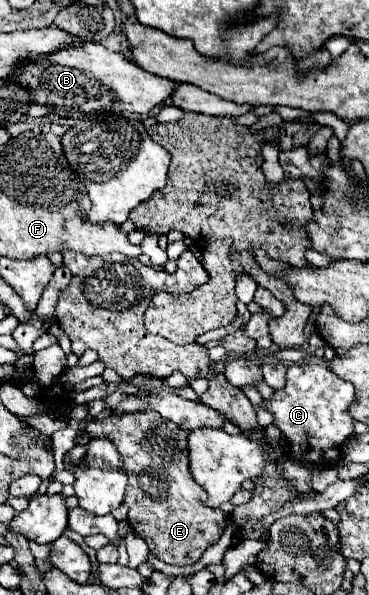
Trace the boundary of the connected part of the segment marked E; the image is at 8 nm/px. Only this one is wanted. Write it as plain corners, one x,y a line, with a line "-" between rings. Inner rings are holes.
142,409
124,413
122,417
88,423
86,431
92,439
100,437
116,445
128,477
124,497
124,503
130,509
128,521
134,533
146,541
150,553
170,565
194,565
202,553
220,539
226,515
220,509
202,505
206,499
204,489
188,475
188,435
154,409

